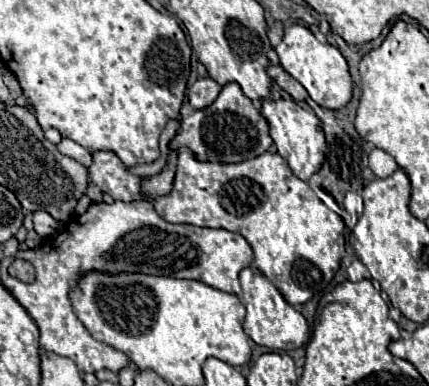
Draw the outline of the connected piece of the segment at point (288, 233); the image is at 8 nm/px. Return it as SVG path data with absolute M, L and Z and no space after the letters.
M179 147L173 189L167 195L157 195L157 197L143 197L141 183L145 181L145 177L133 175L113 151L95 151L89 175L91 181L103 193L109 193L113 199L125 203L141 199L149 201L155 207L155 211L169 223L189 223L197 227L227 229L243 235L255 253L255 265L281 291L281 295L285 295L285 301L293 305L307 303L313 295L319 295L327 289L335 271L339 269L345 252L344 231L347 231L347 227L343 219L337 213L333 213L329 207L325 207L325 203L313 193L313 189L305 181L293 175L287 161L279 153L263 153L255 159L247 159L241 163L217 163L217 161L201 161L193 155L191 149Z

